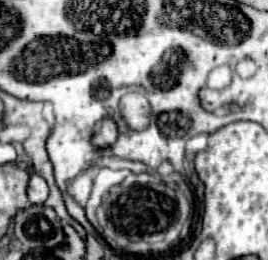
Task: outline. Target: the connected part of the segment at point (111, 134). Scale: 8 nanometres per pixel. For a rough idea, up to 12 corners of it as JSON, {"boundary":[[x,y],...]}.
{"boundary":[[105,118],[95,132],[93,142],[111,146],[117,138],[117,126]]}

